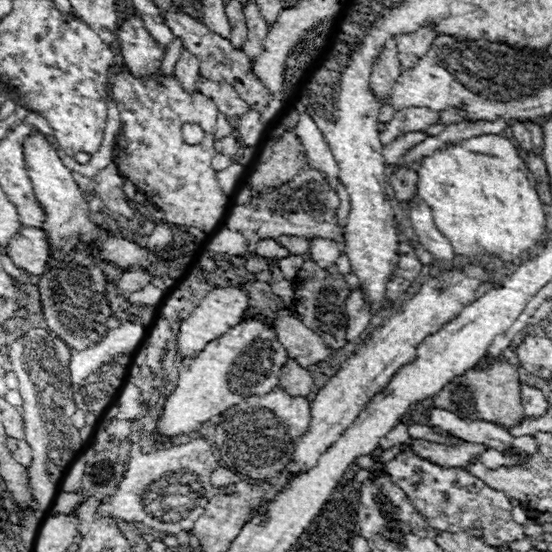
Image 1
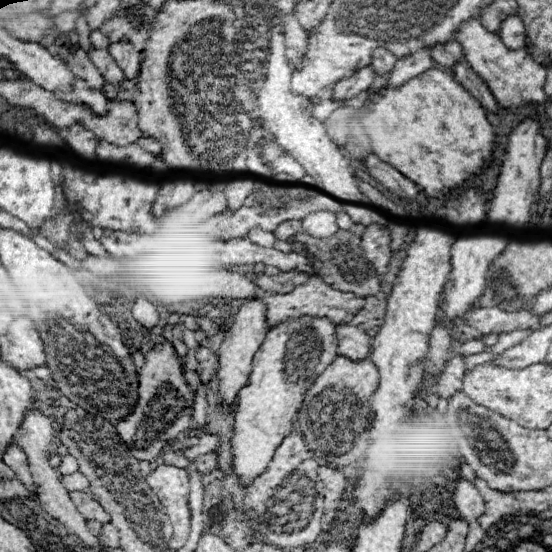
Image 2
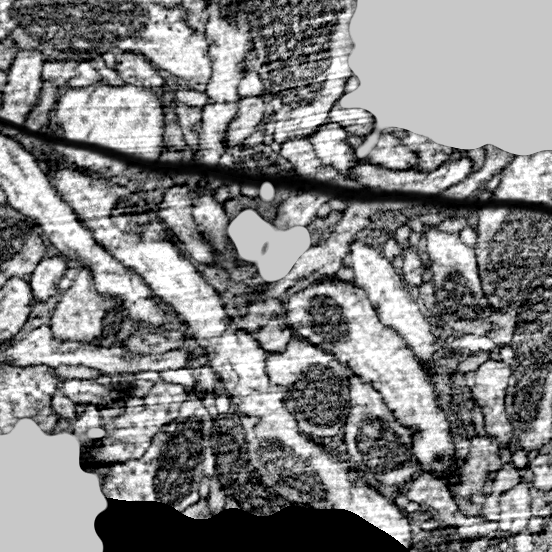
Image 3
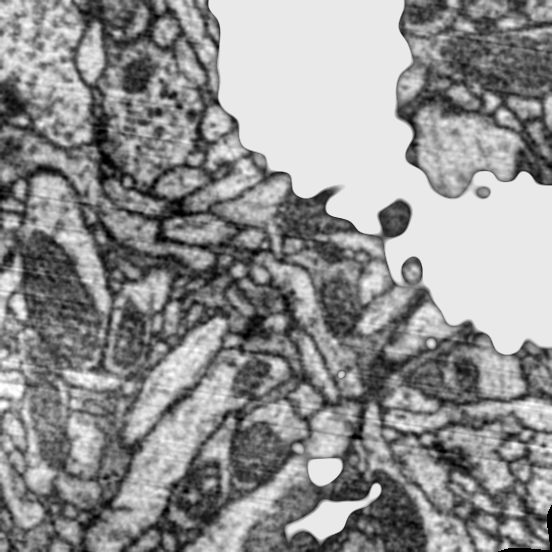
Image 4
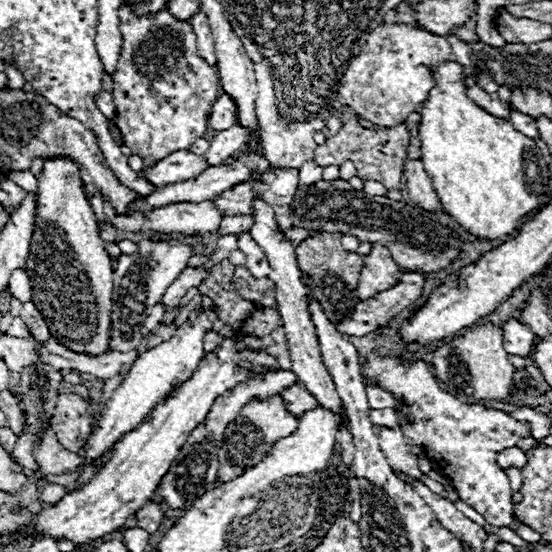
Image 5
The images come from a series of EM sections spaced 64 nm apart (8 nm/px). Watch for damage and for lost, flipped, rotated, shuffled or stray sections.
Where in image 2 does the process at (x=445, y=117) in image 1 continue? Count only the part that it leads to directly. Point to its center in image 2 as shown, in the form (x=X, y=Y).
(x=385, y=60)

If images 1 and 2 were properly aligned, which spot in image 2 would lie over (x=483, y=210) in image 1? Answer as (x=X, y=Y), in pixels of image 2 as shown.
(x=443, y=152)

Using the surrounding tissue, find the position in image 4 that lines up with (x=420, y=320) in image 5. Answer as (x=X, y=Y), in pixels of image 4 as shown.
(x=422, y=318)

